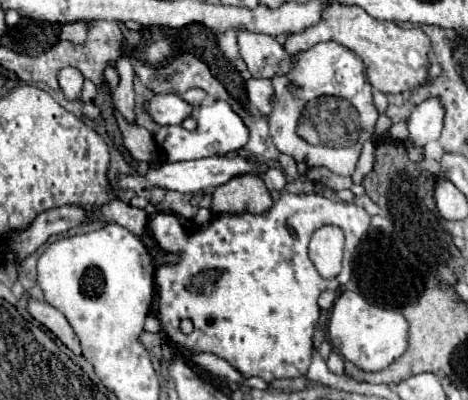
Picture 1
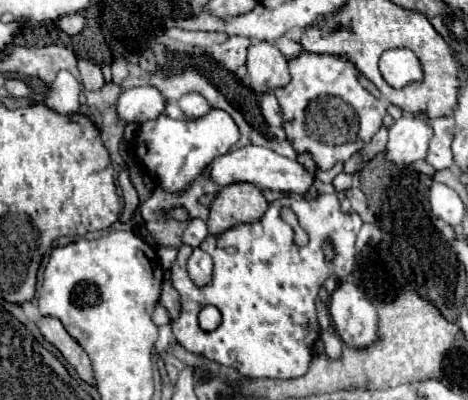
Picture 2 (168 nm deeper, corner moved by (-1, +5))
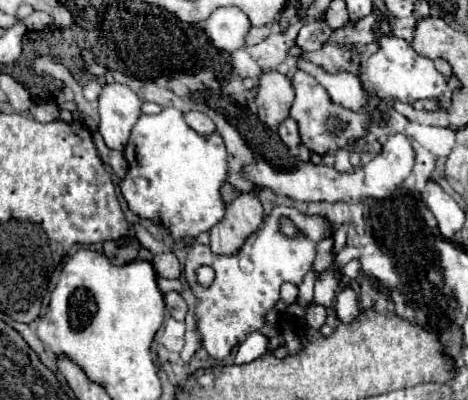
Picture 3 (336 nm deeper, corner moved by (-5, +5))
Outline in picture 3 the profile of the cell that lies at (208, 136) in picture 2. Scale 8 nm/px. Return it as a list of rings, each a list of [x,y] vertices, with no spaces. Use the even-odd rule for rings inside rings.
[[[164,108],[160,114],[152,114],[152,116],[146,116],[146,114],[144,114],[144,116],[138,118],[136,126],[132,128],[132,136],[130,136],[130,140],[128,140],[126,148],[124,148],[124,156],[126,156],[126,160],[128,160],[128,176],[120,182],[120,188],[122,188],[122,194],[124,194],[128,206],[130,206],[130,210],[132,210],[134,214],[138,214],[138,216],[142,216],[142,218],[150,218],[150,220],[154,220],[154,218],[162,220],[162,224],[168,228],[168,232],[170,232],[176,240],[180,240],[180,238],[184,238],[184,236],[194,238],[194,236],[198,236],[200,232],[208,232],[216,222],[222,220],[222,216],[224,216],[224,202],[222,202],[222,198],[220,198],[220,186],[222,186],[224,180],[226,180],[226,148],[224,148],[224,140],[220,138],[218,132],[216,132],[216,134],[210,134],[208,138],[204,138],[204,136],[196,134],[196,130],[192,130],[192,128],[184,122],[184,116],[182,116],[180,110],[176,110],[176,108]]]

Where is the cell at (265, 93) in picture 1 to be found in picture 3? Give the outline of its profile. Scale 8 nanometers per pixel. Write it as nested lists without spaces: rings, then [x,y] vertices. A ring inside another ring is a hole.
[[[284,118],[284,122],[280,122],[278,126],[278,134],[282,138],[282,142],[288,148],[296,148],[300,144],[300,136],[298,136],[298,128],[296,128],[296,120],[294,118]]]

